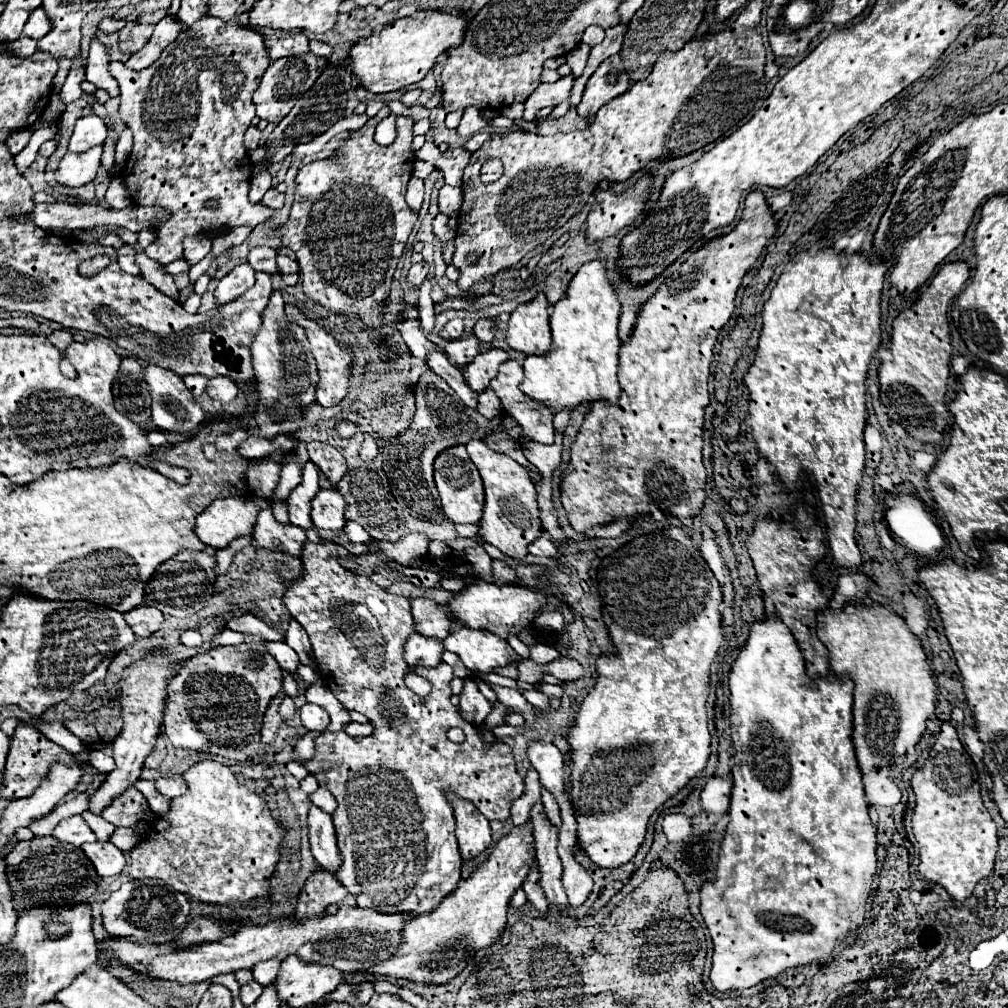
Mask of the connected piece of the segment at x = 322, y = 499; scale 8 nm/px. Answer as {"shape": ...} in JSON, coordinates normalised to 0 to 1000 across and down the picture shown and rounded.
{"shape":[[[316,486],[311,494],[309,516],[318,526],[340,526],[342,524],[342,498],[334,486]]]}

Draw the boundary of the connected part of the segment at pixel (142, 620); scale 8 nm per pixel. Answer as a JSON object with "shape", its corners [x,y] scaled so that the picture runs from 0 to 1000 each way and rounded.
{"shape":[[[138,601],[136,605],[128,605],[122,611],[126,613],[126,619],[130,621],[130,625],[140,633],[154,629],[158,625],[160,617],[164,615],[164,609],[150,601]]]}

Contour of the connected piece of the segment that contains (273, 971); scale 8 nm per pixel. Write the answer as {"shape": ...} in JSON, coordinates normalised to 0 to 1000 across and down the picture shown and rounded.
{"shape":[[[271,950],[271,952],[263,952],[263,954],[257,954],[253,960],[251,960],[251,970],[259,976],[259,978],[267,978],[273,974],[275,970],[275,962],[277,962],[277,952]]]}

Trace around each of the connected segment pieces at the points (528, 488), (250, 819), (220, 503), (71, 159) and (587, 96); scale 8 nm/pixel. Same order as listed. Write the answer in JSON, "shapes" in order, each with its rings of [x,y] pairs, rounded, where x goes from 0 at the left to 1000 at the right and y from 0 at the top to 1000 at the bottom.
{"shapes":[[[[465,438],[463,448],[469,456],[469,460],[475,464],[479,480],[481,480],[481,506],[479,506],[479,518],[475,520],[475,532],[495,544],[501,552],[517,556],[521,554],[523,542],[535,534],[537,530],[537,516],[535,516],[535,504],[533,504],[533,488],[531,480],[527,476],[527,470],[523,464],[515,462],[501,450],[493,450],[487,444],[481,442],[481,438]]],[[[201,754],[189,760],[182,772],[186,774],[186,788],[172,792],[170,802],[164,810],[154,810],[144,819],[140,827],[140,835],[130,841],[130,857],[128,869],[134,873],[140,871],[160,871],[168,879],[176,881],[180,887],[186,887],[193,895],[201,897],[247,897],[257,891],[267,891],[267,871],[275,863],[275,855],[279,849],[279,837],[283,831],[283,819],[275,815],[267,804],[267,798],[249,782],[235,776],[233,768],[227,760]]],[[[217,494],[197,510],[193,530],[203,542],[213,546],[225,544],[239,532],[251,532],[259,502],[249,494]]],[[[94,145],[86,151],[80,151],[80,153],[66,151],[63,155],[63,159],[59,161],[59,167],[55,171],[55,179],[66,187],[84,185],[96,175],[98,159],[100,159],[100,145]]],[[[614,56],[602,58],[602,62],[596,62],[596,65],[588,71],[584,81],[580,83],[580,91],[576,103],[572,105],[572,113],[576,117],[588,117],[596,105],[620,93],[624,85],[626,81],[622,77],[616,58]]]]}

